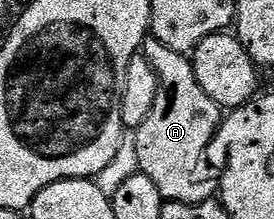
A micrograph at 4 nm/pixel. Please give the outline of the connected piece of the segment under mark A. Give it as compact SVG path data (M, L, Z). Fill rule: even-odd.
M147 38L142 44L141 54L152 65L152 69L158 74L158 92L156 101L152 105L152 113L144 117L144 121L133 132L136 137L136 157L138 158L138 170L148 177L148 181L156 184L160 189L163 200L171 203L205 203L215 194L216 183L210 179L197 179L198 166L206 155L206 150L211 150L214 142L214 134L224 118L223 108L218 107L210 100L208 93L200 89L200 81L196 81L193 62L186 55L176 53L176 49L168 49L156 38Z

